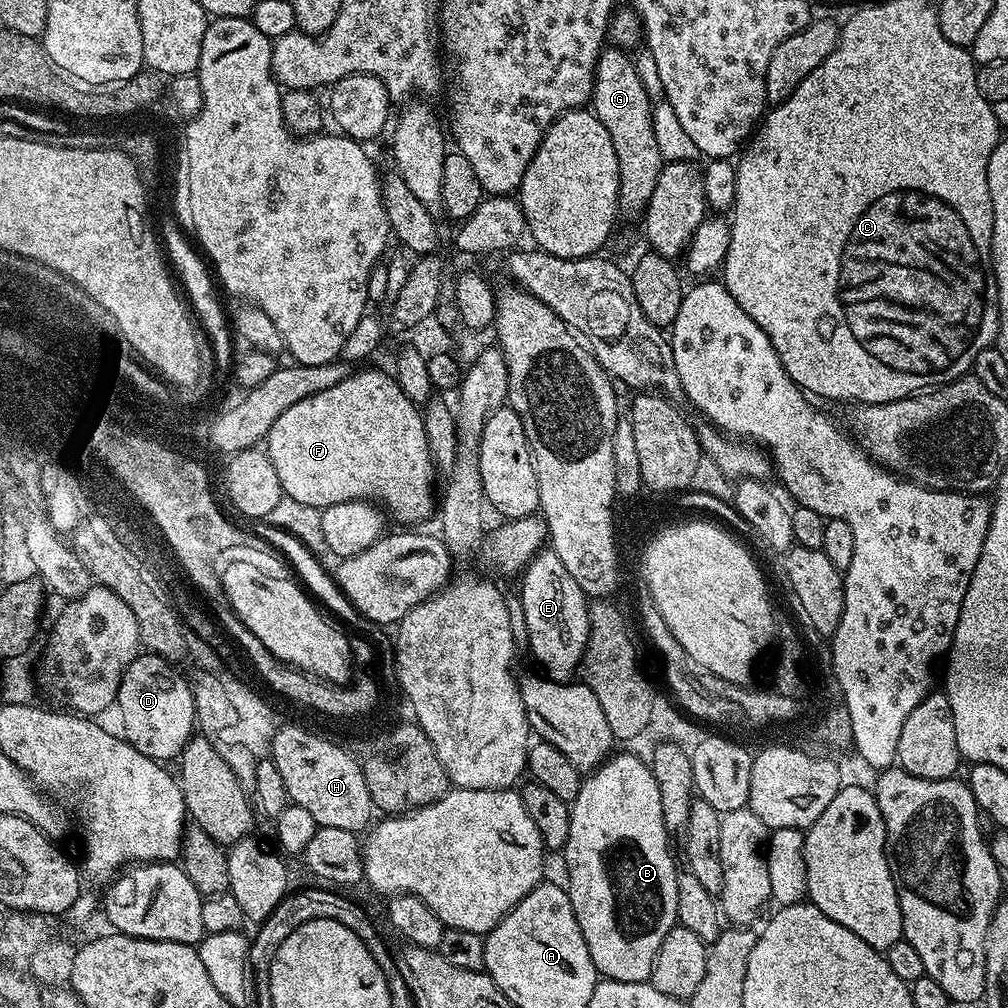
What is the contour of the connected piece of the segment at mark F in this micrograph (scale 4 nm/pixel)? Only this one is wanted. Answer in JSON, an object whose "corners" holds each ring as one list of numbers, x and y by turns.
{"corners":[[376,368,353,371,338,386,330,386,330,390,290,406,268,432,266,451,274,462,274,470,278,470,284,494,321,510,338,502,367,500,382,506,391,519,393,516,400,523,397,525,420,526,431,512,433,515,438,504,438,473,430,458,421,409,406,396,395,375,387,376]]}

